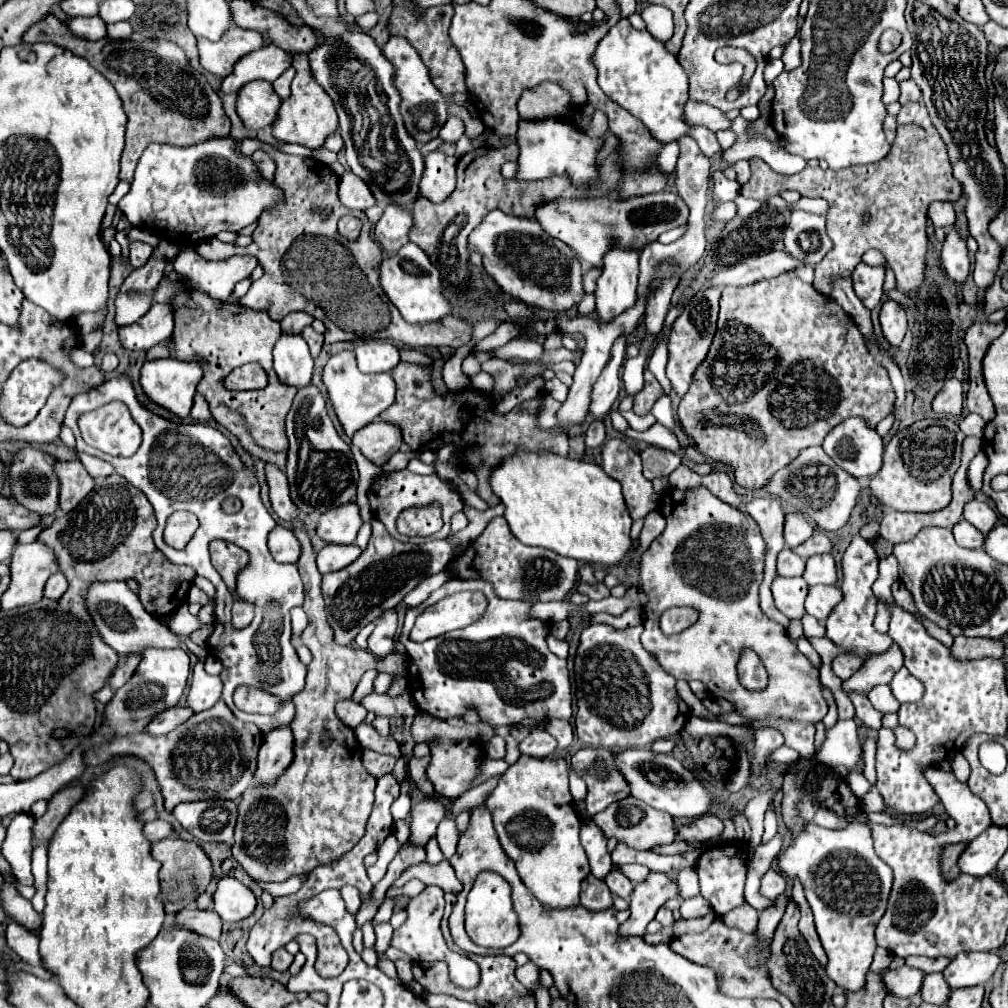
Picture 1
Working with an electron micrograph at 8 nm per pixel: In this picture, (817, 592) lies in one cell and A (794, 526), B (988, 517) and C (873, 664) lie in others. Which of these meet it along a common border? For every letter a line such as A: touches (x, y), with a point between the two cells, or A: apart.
A: apart
B: apart
C: apart

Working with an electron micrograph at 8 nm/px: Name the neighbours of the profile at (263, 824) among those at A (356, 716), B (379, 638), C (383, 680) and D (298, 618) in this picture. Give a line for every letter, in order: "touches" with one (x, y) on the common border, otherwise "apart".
A: touches (339, 717)
B: touches (376, 656)
C: touches (390, 673)
D: touches (307, 620)

